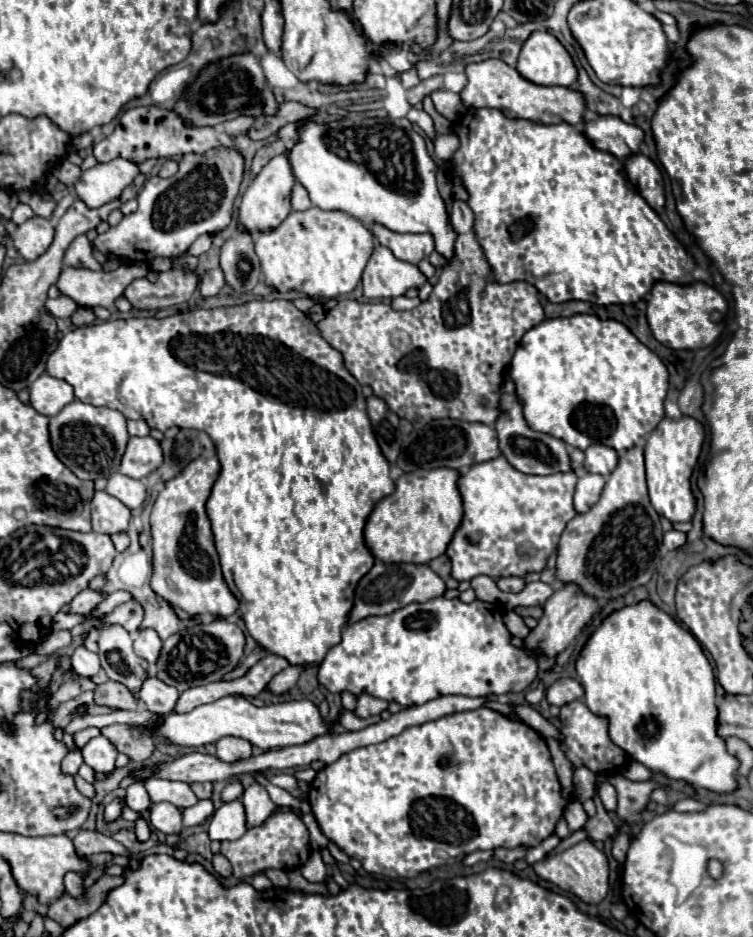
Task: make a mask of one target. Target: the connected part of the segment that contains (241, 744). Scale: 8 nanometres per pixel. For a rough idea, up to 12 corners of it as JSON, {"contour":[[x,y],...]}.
{"contour":[[226,736],[216,742],[216,758],[236,762],[252,756],[252,744]]}

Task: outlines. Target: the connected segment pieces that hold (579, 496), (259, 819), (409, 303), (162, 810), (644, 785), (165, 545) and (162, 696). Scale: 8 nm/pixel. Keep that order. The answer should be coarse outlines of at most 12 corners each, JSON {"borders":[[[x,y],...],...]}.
{"borders":[[[580,476],[574,494],[576,512],[598,502],[604,476]],[[250,784],[242,796],[248,828],[260,826],[274,802],[266,788]],[[406,296],[394,298],[391,306],[394,310],[413,309],[421,303],[419,297]],[[160,802],[150,806],[150,822],[164,834],[182,830],[182,818],[174,804]],[[598,774],[618,792],[616,814],[636,824],[652,790],[654,780],[632,782],[622,774]],[[218,458],[158,494],[150,586],[190,616],[228,618],[206,500]],[[148,674],[138,698],[156,714],[172,712],[176,688]]]}

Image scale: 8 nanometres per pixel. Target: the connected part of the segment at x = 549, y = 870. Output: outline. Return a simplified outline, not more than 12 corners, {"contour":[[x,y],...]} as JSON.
{"contour":[[590,840],[534,864],[588,904],[608,892],[608,858]]}

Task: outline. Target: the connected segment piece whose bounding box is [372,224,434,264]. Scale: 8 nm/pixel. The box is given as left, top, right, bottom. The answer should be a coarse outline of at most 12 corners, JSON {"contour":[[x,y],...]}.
{"contour":[[382,224],[372,234],[396,258],[418,264],[434,252],[432,234],[398,234]]}

